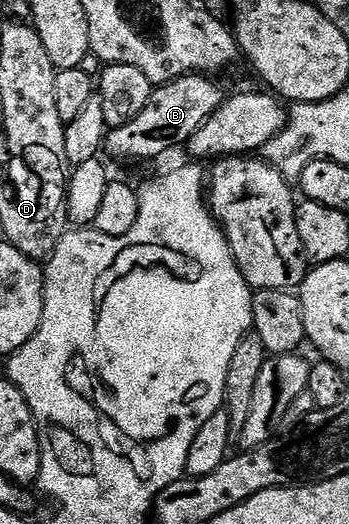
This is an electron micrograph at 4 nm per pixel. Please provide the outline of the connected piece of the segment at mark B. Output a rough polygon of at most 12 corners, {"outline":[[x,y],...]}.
{"outline":[[206,74],[159,83],[107,153],[160,158],[224,102]]}

